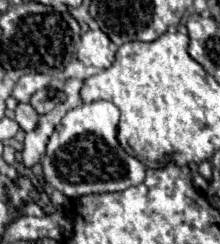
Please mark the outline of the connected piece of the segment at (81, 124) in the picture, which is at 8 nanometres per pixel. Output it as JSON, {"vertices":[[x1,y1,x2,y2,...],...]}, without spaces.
{"vertices":[[90,102,70,110,58,128,54,128,46,156,42,158,44,180,68,198,118,192,144,182,146,168,134,156,128,156,116,140,116,124,120,112,112,102]]}

